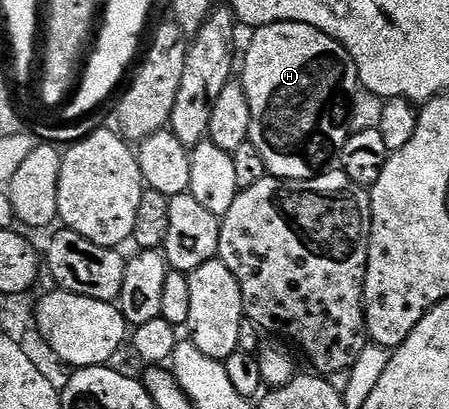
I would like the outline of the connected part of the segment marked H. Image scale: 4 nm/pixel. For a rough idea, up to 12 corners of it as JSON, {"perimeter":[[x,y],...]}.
{"perimeter":[[302,22],[255,29],[248,139],[280,180],[349,138],[354,58]]}

